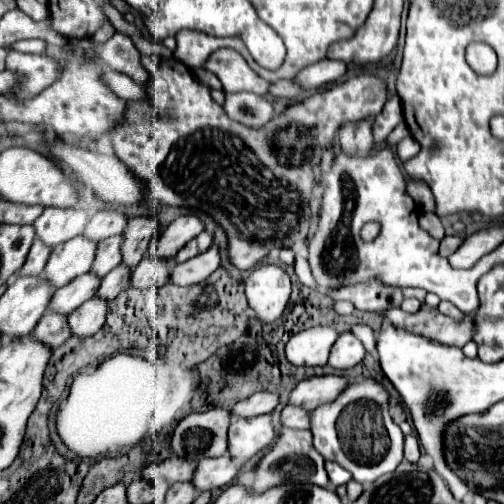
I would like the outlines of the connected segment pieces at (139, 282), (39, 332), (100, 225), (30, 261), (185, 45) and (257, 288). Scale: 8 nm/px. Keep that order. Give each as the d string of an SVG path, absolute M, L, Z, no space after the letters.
M144 258L134 270L132 270L132 280L130 284L134 288L160 288L170 282L170 274L174 268L174 260L154 260L154 258Z
M44 312L40 324L34 328L34 338L48 344L50 348L58 348L70 338L68 332L68 316L60 316L60 312Z
M100 210L98 214L94 214L94 218L88 222L84 236L88 236L90 240L106 240L108 236L120 234L128 224L128 216L118 212L118 210Z
M34 240L32 248L30 248L30 254L20 270L20 274L26 274L26 276L36 276L36 274L42 274L46 262L48 262L48 256L50 256L52 248L48 248L46 244L40 244L40 240Z
M182 30L180 34L176 34L176 42L178 46L174 50L174 56L190 68L200 68L208 60L208 56L218 48L234 48L246 58L246 46L240 38L212 38L204 32Z
M262 264L254 268L246 282L246 298L258 318L272 322L280 318L290 298L290 276L278 264Z

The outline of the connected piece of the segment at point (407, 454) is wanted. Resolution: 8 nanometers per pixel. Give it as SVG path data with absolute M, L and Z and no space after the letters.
M410 434L404 438L404 458L408 462L418 462L418 456L420 456L420 444L418 440Z

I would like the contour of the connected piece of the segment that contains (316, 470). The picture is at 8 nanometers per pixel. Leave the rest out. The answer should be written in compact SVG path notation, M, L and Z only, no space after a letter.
M284 428L274 444L274 448L260 460L258 468L254 470L256 478L250 484L250 488L254 492L264 492L266 488L278 486L282 482L308 482L308 484L316 484L316 486L330 486L328 474L324 470L324 458L316 452L316 448L312 446L312 432L310 430L292 430L292 428Z

